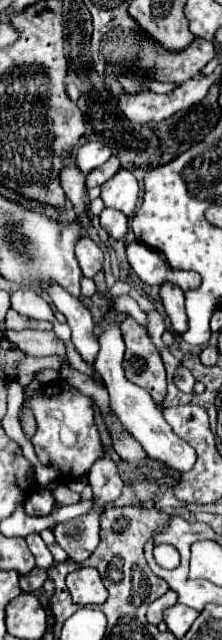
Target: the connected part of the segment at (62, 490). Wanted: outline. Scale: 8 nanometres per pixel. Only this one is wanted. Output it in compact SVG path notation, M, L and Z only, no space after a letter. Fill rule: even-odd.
M60 485L60 487L54 489L54 497L56 497L56 503L58 505L72 505L72 503L78 503L80 501L80 495L68 491L64 485Z

